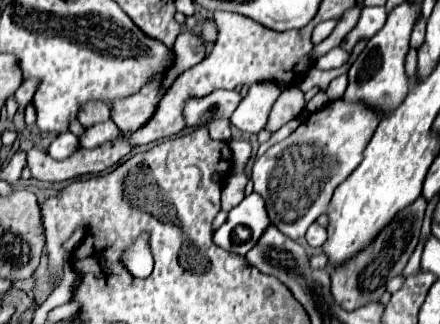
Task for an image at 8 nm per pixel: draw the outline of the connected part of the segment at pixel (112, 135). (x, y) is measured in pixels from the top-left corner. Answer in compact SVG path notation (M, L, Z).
M108 120L104 123L96 124L90 128L86 128L86 132L79 136L79 138L81 147L92 149L100 147L104 143L122 136L123 134L113 123L113 121Z

